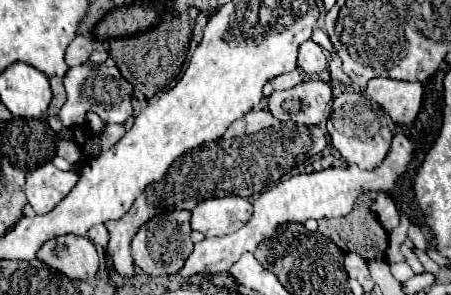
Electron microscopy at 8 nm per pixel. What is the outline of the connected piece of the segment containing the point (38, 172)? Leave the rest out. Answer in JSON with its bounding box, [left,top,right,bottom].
[26,163,76,213]

